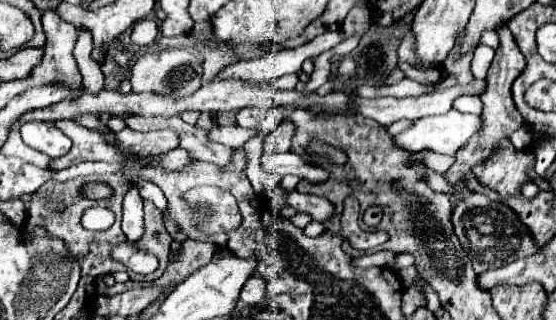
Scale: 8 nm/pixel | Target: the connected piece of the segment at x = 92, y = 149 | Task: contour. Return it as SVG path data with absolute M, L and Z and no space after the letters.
M58 120L54 124L68 135L74 144L66 156L62 156L60 160L52 164L52 168L62 170L80 162L88 162L88 160L90 162L120 162L120 156L116 156L116 148L112 148L110 144L104 144L100 134L80 128L72 120Z

